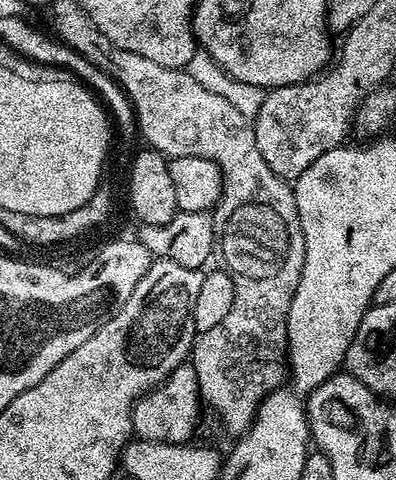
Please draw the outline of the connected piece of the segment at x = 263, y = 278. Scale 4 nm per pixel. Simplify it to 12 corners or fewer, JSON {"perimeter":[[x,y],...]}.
{"perimeter":[[104,47],[151,148],[210,159],[230,311],[190,350],[203,404],[252,428],[302,275],[293,186],[184,69]]}

